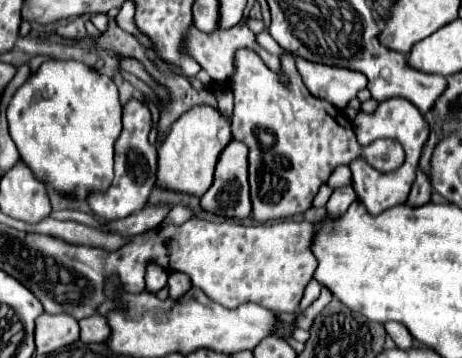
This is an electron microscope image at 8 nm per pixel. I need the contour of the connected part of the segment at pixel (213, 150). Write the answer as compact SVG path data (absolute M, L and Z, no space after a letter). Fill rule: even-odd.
M206 105L186 111L180 119L176 119L168 137L158 149L156 187L202 197L212 185L214 165L218 161L218 155L228 145L230 139L232 139L230 119L224 117L220 111Z

